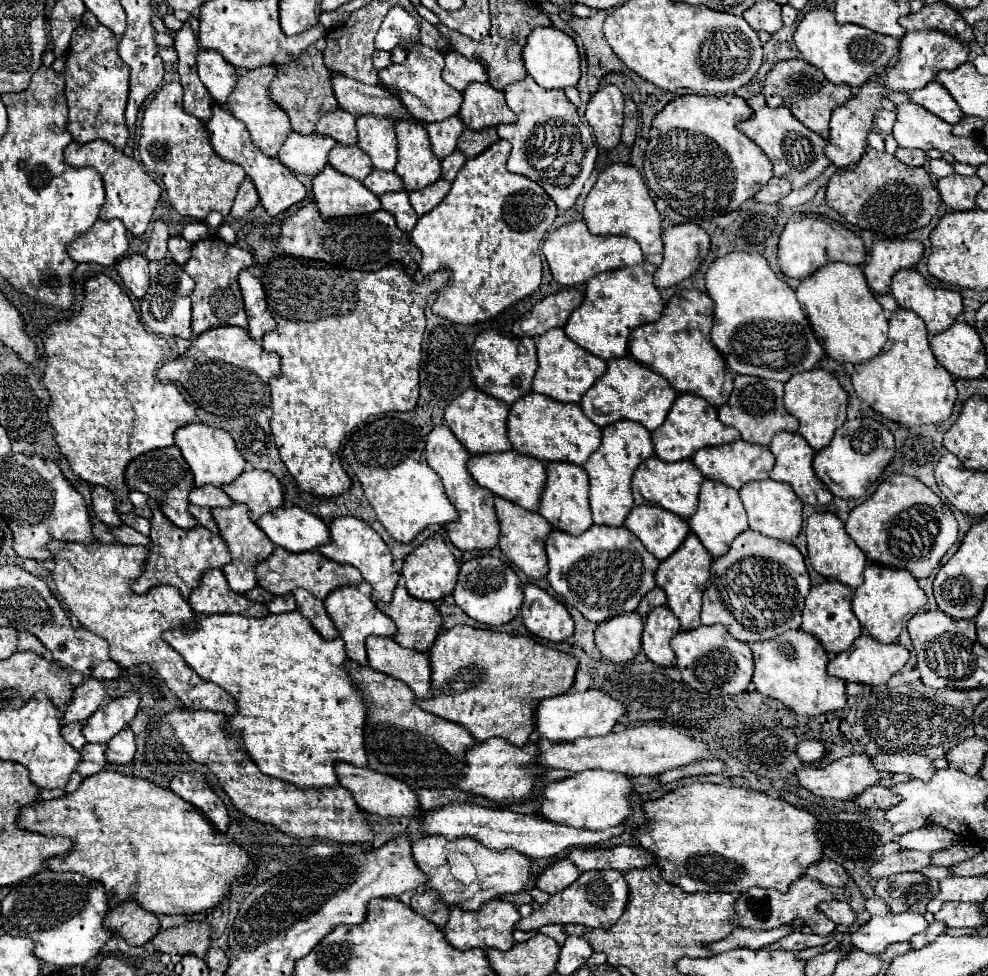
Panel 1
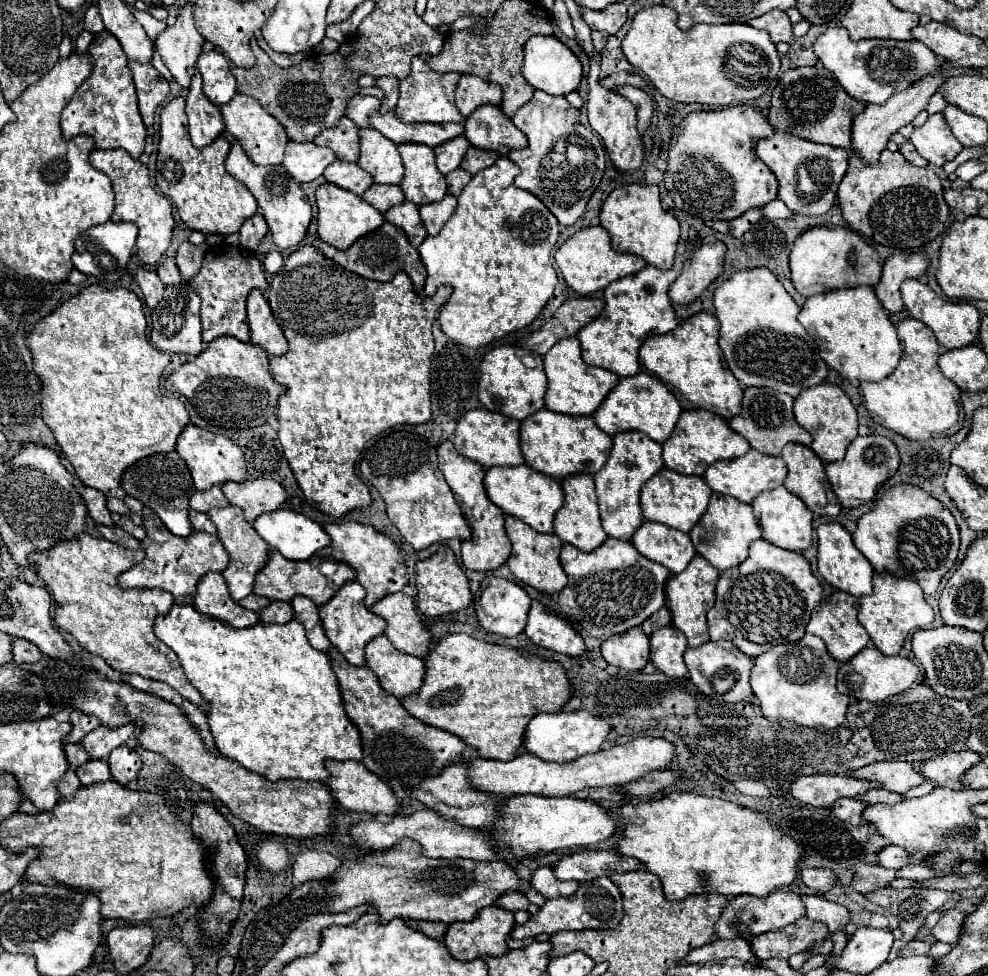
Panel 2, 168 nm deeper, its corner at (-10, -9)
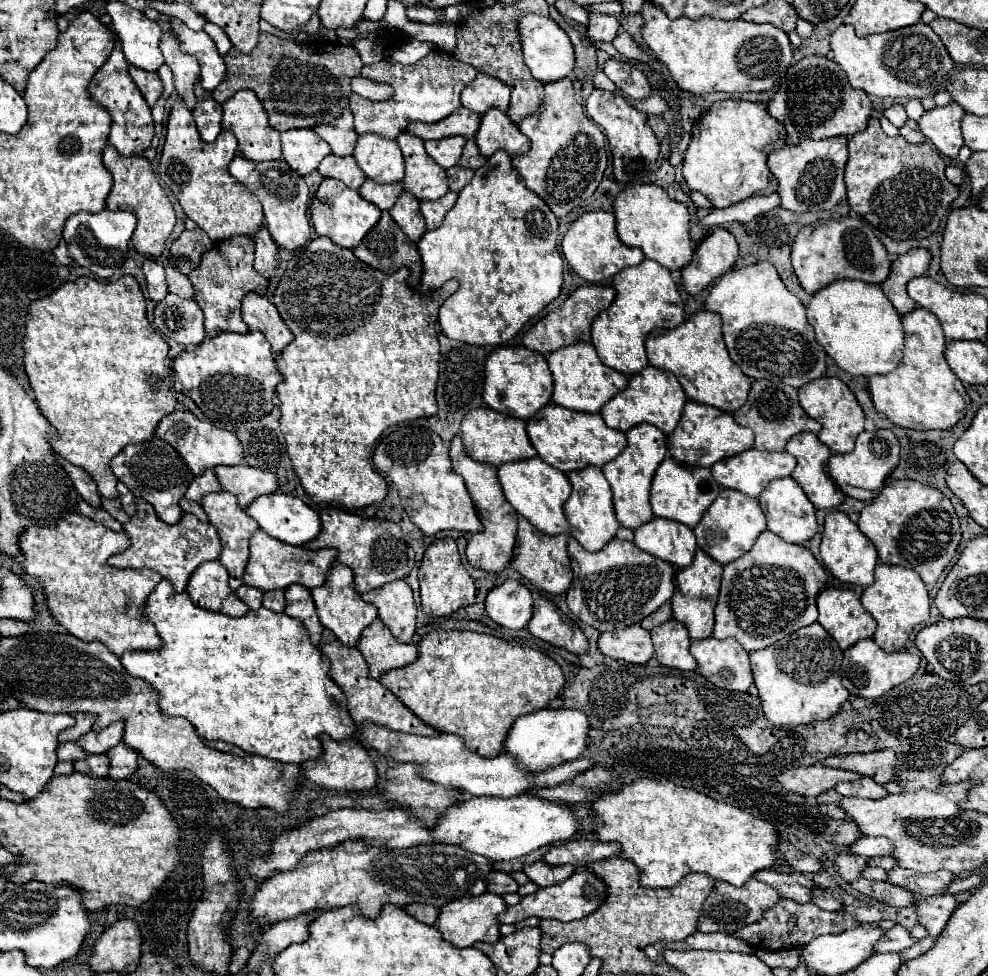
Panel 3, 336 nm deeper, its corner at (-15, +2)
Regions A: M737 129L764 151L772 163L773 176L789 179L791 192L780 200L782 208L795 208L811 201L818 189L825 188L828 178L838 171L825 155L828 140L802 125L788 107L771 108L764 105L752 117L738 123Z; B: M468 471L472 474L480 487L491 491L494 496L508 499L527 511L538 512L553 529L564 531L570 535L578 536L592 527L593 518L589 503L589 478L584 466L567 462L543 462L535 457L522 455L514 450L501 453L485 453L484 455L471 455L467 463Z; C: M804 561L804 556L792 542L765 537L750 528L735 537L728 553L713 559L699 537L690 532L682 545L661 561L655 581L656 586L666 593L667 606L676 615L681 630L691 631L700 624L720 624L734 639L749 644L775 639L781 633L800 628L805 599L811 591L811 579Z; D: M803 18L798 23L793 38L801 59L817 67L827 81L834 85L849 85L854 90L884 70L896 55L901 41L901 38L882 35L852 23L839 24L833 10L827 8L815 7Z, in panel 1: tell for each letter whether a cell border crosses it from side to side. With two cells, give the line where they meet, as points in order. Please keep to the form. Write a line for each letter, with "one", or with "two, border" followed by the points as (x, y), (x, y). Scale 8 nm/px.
A: two, border (830, 163), (816, 179), (804, 186), (791, 190)
B: two, border (546, 463), (544, 465), (546, 477), (538, 503), (538, 511)
C: two, border (713, 559), (710, 563), (711, 576), (702, 594), (699, 613), (701, 623)
D: one

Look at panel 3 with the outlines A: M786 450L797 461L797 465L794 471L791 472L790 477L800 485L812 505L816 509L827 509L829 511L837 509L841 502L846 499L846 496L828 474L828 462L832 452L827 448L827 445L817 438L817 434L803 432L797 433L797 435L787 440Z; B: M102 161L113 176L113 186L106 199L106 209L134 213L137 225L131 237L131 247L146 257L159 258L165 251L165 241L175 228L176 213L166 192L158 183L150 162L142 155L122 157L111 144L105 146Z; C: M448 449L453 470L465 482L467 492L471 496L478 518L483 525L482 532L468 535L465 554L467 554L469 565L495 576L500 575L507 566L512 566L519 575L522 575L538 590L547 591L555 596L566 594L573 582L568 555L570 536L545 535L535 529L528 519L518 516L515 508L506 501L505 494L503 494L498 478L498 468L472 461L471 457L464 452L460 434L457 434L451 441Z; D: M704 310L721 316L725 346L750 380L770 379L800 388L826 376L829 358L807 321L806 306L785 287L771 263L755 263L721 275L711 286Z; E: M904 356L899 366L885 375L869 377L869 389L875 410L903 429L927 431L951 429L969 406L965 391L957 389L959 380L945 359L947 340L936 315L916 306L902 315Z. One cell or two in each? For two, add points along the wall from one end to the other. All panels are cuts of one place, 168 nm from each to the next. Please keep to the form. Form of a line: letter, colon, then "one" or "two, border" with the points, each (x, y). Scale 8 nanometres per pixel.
A: one
B: one
C: two, border (518, 516), (515, 543), (512, 551), (513, 555), (509, 561), (510, 565)
D: one
E: one

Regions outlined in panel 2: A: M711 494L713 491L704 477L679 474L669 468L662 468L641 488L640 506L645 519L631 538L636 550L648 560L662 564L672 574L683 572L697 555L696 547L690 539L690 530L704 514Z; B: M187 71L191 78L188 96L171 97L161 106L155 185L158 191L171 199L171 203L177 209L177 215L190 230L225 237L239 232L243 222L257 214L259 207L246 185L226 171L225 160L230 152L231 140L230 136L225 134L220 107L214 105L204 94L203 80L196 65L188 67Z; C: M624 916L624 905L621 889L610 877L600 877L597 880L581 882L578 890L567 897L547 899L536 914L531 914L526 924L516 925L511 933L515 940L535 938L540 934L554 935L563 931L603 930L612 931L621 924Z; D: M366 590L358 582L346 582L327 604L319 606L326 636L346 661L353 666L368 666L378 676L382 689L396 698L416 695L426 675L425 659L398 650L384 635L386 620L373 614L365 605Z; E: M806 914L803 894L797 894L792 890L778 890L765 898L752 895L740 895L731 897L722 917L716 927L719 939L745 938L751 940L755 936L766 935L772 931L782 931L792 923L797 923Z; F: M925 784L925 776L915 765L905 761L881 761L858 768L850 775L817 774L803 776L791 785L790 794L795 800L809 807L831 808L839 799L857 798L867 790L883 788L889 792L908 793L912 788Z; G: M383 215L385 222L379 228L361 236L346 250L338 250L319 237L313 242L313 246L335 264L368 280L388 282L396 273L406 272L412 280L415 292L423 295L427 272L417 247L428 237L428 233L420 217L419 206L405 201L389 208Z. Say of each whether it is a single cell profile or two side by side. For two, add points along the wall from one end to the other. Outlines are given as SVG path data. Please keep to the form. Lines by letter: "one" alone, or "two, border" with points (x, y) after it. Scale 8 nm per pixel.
A: two, border (645, 519), (665, 523), (688, 533)
B: two, border (185, 97), (184, 111), (188, 134), (195, 145), (201, 147), (218, 135), (224, 134)
C: one
D: two, border (383, 635), (375, 637), (364, 648), (367, 664)
E: one
F: two, border (849, 775), (870, 779), (881, 786)
G: two, border (385, 221), (387, 220), (397, 225), (406, 235), (407, 239), (416, 247)

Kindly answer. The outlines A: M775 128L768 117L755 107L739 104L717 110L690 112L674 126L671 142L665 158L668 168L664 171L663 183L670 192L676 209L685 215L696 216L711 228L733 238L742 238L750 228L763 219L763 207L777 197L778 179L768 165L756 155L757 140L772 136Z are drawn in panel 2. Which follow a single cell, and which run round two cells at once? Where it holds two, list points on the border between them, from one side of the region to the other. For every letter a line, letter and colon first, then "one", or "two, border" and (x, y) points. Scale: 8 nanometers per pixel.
A: two, border (762, 207), (750, 208), (732, 219), (715, 219), (709, 223)

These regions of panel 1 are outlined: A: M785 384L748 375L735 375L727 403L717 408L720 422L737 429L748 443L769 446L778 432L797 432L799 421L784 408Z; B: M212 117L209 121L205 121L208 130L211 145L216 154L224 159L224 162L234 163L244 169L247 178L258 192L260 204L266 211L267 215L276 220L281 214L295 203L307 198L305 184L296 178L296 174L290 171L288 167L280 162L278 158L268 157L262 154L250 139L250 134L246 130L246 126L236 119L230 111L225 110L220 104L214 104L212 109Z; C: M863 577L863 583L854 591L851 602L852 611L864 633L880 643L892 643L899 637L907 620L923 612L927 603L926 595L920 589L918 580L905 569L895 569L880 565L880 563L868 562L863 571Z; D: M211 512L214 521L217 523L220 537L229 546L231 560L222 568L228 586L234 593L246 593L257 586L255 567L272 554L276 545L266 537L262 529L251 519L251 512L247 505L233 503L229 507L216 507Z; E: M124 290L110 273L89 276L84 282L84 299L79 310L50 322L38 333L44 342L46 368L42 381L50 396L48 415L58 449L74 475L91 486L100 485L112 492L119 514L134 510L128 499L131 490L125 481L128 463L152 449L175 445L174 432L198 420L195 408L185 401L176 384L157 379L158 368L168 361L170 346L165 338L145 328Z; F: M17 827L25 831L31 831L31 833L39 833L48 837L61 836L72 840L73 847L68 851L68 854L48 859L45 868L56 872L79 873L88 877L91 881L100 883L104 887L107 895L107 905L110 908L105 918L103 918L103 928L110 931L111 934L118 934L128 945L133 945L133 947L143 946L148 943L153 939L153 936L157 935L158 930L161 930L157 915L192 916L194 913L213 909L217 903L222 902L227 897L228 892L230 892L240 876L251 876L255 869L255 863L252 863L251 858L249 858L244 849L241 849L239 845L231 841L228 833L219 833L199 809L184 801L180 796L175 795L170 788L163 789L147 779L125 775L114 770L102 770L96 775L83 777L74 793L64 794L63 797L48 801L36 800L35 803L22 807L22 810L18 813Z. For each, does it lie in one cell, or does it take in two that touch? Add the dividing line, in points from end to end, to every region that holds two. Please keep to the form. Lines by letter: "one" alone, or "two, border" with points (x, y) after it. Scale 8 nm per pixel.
A: one
B: one
C: one
D: one
E: one
F: two, border (110, 909), (131, 897), (156, 916)

